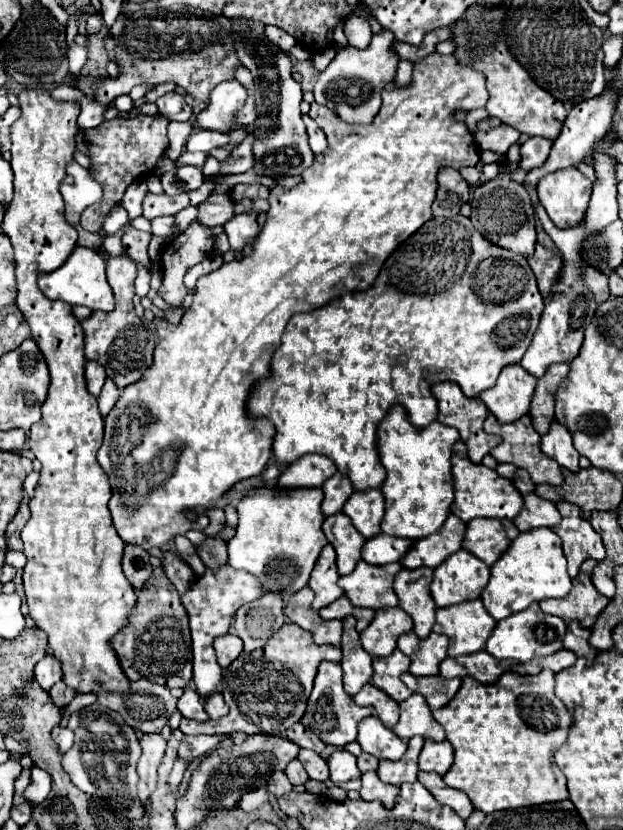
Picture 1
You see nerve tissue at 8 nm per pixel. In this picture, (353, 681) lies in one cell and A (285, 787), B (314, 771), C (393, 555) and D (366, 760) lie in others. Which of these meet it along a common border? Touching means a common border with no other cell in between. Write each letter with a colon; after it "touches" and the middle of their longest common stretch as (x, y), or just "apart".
A: apart
B: apart
C: apart
D: apart

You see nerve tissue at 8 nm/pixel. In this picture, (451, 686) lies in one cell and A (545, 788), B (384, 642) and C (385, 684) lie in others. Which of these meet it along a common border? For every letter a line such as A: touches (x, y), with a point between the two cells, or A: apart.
A: touches (451, 698)
B: apart
C: touches (404, 682)

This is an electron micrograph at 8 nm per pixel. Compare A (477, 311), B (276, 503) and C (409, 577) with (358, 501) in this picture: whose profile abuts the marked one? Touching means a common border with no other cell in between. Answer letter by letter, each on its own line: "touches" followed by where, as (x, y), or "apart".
A: touches (366, 490)
B: apart
C: apart

